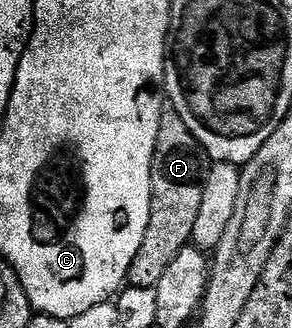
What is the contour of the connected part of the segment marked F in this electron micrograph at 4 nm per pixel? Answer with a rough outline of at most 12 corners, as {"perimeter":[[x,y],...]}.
{"perimeter":[[164,108],[145,239],[126,284],[154,289],[192,244],[209,158]]}

